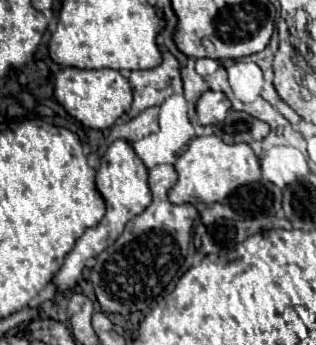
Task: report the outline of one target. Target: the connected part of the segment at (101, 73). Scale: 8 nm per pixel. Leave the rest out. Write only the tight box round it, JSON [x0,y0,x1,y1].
[55,68,131,130]

